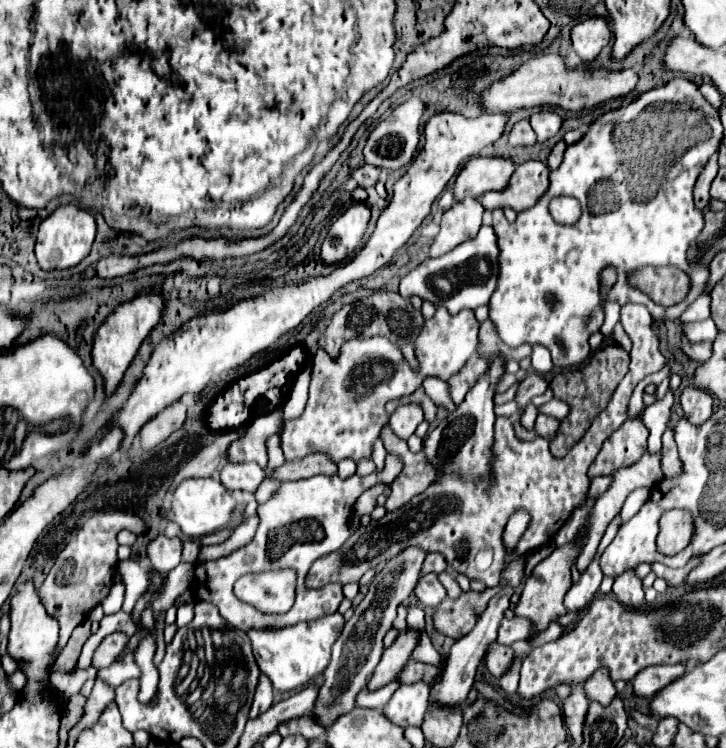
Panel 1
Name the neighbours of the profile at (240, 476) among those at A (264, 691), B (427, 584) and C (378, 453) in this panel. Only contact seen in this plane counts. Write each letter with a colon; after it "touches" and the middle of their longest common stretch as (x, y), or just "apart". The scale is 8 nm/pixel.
A: apart
B: apart
C: apart

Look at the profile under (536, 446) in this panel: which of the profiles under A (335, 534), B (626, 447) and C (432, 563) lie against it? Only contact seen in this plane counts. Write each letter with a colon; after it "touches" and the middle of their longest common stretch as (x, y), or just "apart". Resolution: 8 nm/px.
A: touches (322, 557)
B: touches (601, 448)
C: touches (443, 555)

